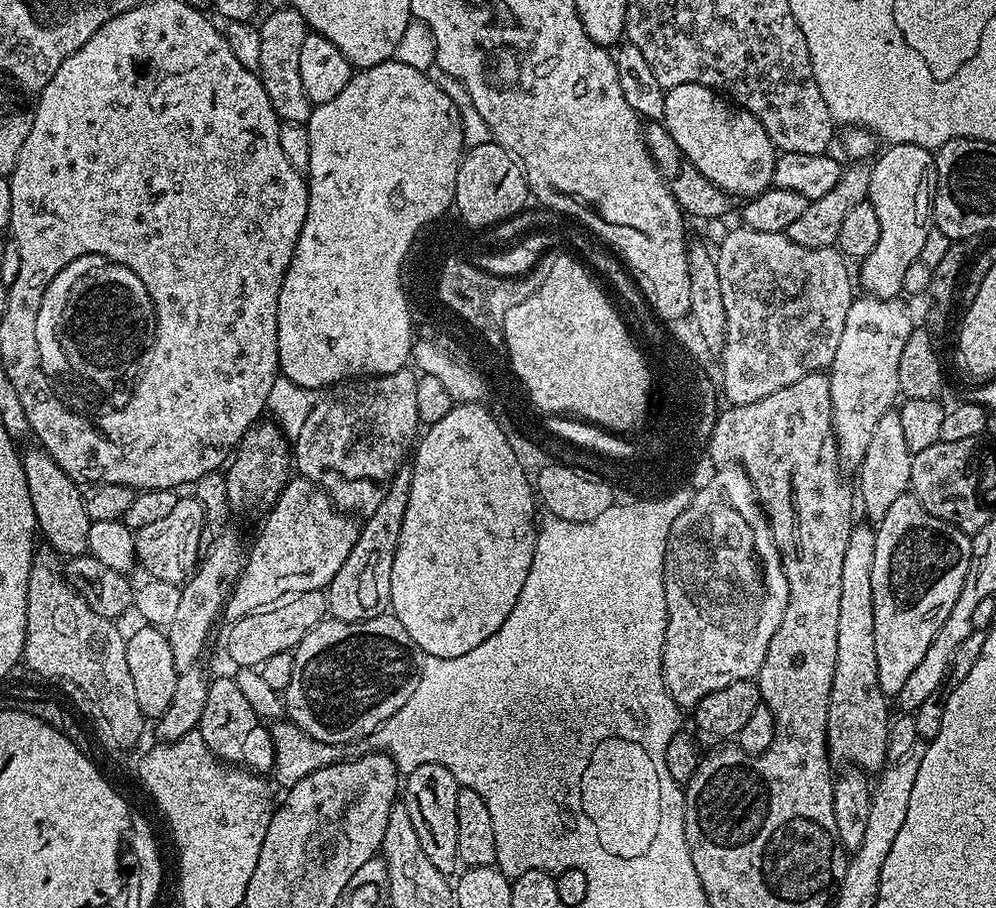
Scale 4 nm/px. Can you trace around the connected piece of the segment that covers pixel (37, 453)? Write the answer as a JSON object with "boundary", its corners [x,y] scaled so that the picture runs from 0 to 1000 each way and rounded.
{"boundary":[[[39,491],[23,494],[22,506],[26,535],[30,540],[30,557],[34,557],[34,570],[43,598],[64,615],[85,611],[92,573],[86,566],[81,534],[70,528],[66,518],[62,518],[62,513],[58,513],[58,509]]]}

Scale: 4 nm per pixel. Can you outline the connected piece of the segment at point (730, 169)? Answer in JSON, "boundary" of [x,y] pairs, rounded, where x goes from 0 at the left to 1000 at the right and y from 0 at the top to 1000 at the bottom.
{"boundary":[[[704,93],[670,98],[665,135],[673,152],[681,156],[685,170],[732,216],[754,218],[775,203],[781,165],[773,156],[773,148],[769,148],[765,134],[761,134],[757,126],[732,112],[724,102]]]}

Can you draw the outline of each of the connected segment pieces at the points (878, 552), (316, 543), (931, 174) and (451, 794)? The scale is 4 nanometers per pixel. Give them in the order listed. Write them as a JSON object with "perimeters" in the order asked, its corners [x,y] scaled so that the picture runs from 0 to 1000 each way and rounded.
{"perimeters":[[[[915,544],[902,547],[879,584],[878,632],[873,632],[873,645],[878,645],[878,725],[882,725],[882,756],[889,767],[900,769],[966,654],[970,628],[974,628],[976,590],[946,575],[946,570],[938,570]]],[[[304,526],[290,528],[288,535],[283,540],[283,544],[277,550],[275,557],[269,561],[264,573],[265,578],[262,579],[261,587],[258,588],[257,596],[253,599],[253,605],[248,605],[247,616],[244,618],[241,632],[237,635],[229,653],[229,660],[225,663],[223,678],[226,684],[242,683],[243,681],[247,681],[247,676],[255,676],[256,674],[271,670],[274,665],[279,665],[282,661],[290,656],[298,656],[304,652],[319,652],[328,649],[329,642],[335,637],[335,632],[339,632],[339,628],[343,628],[343,619],[347,619],[347,613],[350,612],[355,597],[359,597],[359,588],[361,587],[361,577],[358,576],[358,574],[353,574],[356,572],[354,572],[352,567],[342,564],[341,561],[334,555],[332,548],[330,548],[318,533]]],[[[897,159],[889,164],[876,181],[870,218],[878,227],[878,236],[882,236],[882,271],[878,271],[878,275],[862,287],[861,313],[872,326],[900,328],[908,320],[910,297],[915,290],[923,286],[929,270],[936,242],[940,178],[933,164],[921,159]]],[[[425,841],[409,851],[404,859],[404,884],[412,892],[412,902],[416,905],[416,915],[420,917],[420,927],[424,927],[424,937],[447,963],[454,963],[460,956],[460,874],[462,862],[443,841]]]]}

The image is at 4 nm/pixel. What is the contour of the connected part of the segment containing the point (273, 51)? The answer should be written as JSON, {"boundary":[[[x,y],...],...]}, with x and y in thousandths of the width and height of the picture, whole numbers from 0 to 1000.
{"boundary":[[[292,7],[275,10],[261,26],[261,50],[255,53],[255,66],[257,62],[258,70],[256,74],[267,99],[267,108],[271,108],[271,117],[275,117],[282,133],[308,137],[315,118],[311,108],[307,108],[307,98],[303,95],[303,80],[299,74],[303,46],[307,46],[310,34],[303,15],[299,15],[299,11]]]}

